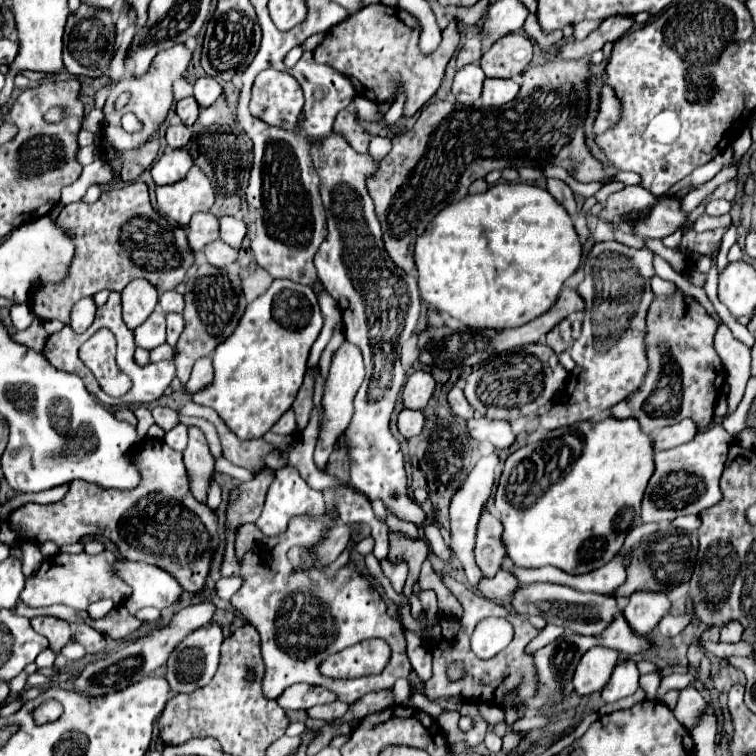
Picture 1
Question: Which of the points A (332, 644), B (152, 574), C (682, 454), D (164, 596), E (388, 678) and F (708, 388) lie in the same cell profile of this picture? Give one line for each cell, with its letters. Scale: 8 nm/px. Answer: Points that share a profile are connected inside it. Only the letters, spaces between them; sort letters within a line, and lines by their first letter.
A E
B D
C
F

